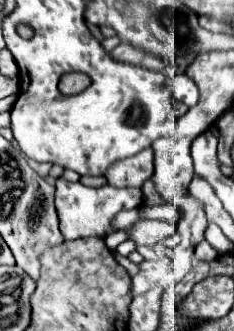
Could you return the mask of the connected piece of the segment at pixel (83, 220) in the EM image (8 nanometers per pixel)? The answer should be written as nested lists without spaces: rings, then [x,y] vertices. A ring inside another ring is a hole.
[[[57,179],[57,191],[55,191],[55,207],[61,223],[61,233],[65,239],[79,239],[79,237],[105,237],[109,231],[111,219],[121,209],[135,209],[143,203],[141,189],[125,187],[117,189],[113,185],[103,187],[87,187],[83,183],[69,183],[65,179]]]

